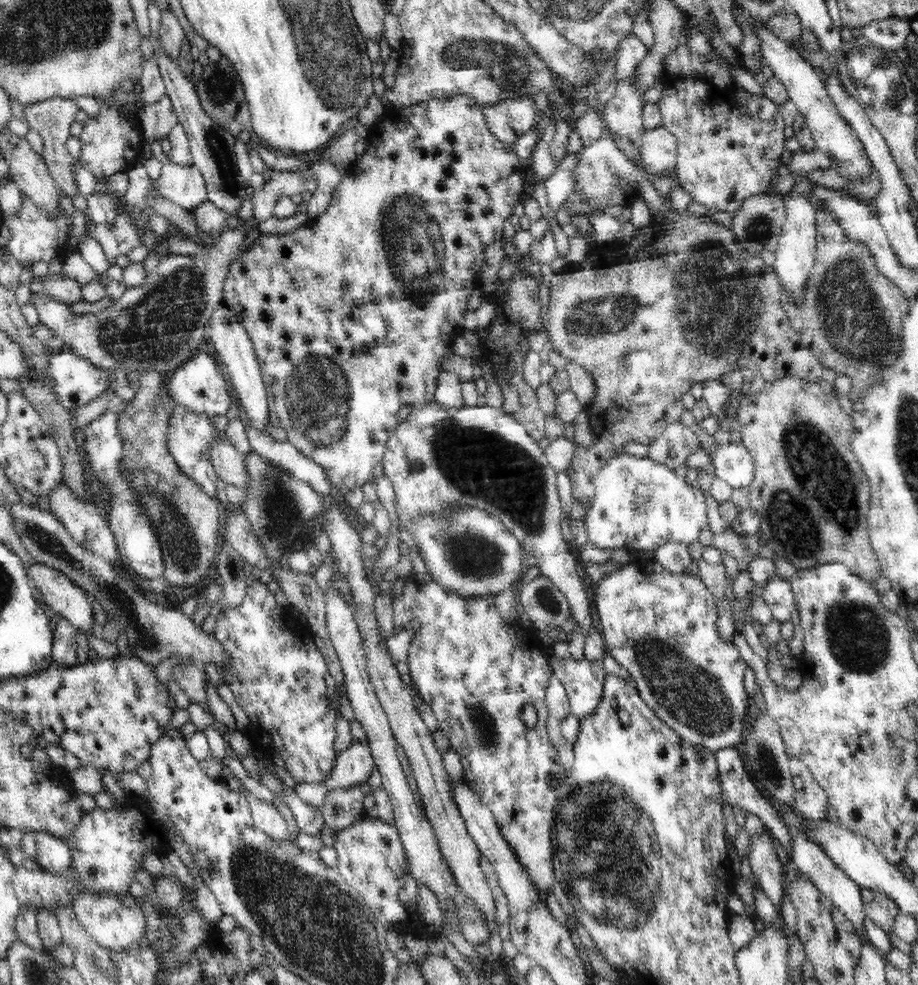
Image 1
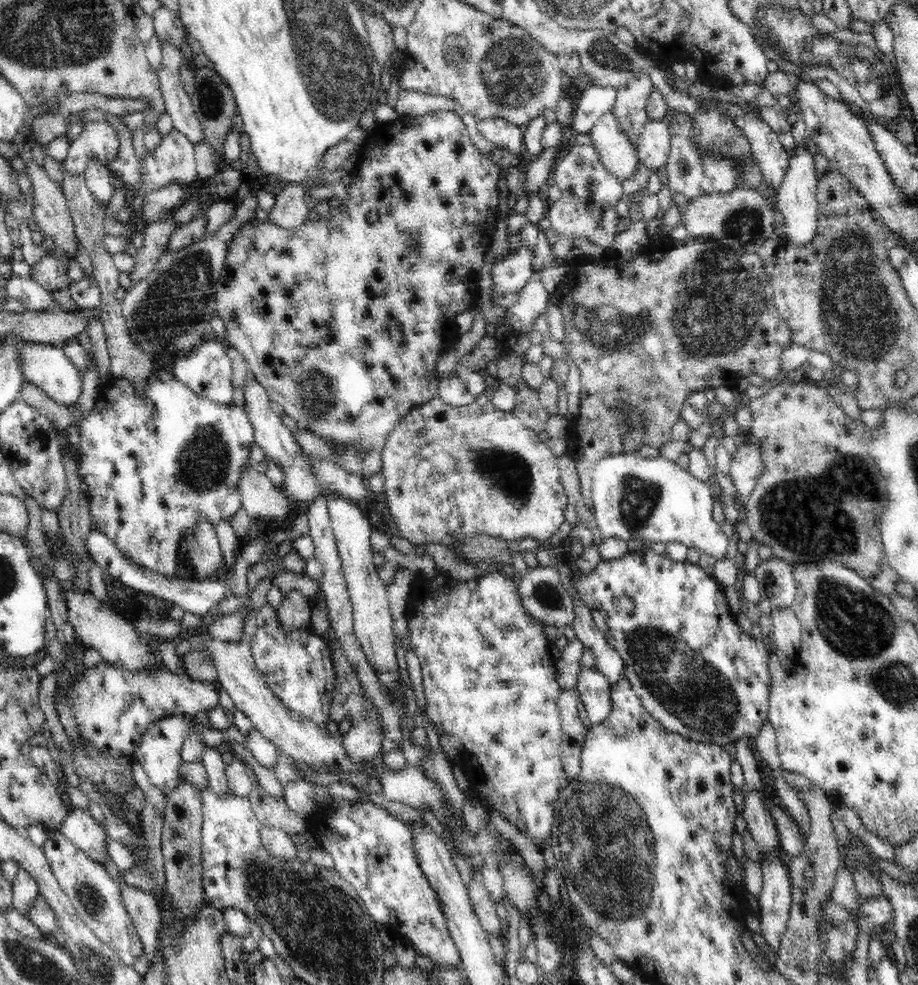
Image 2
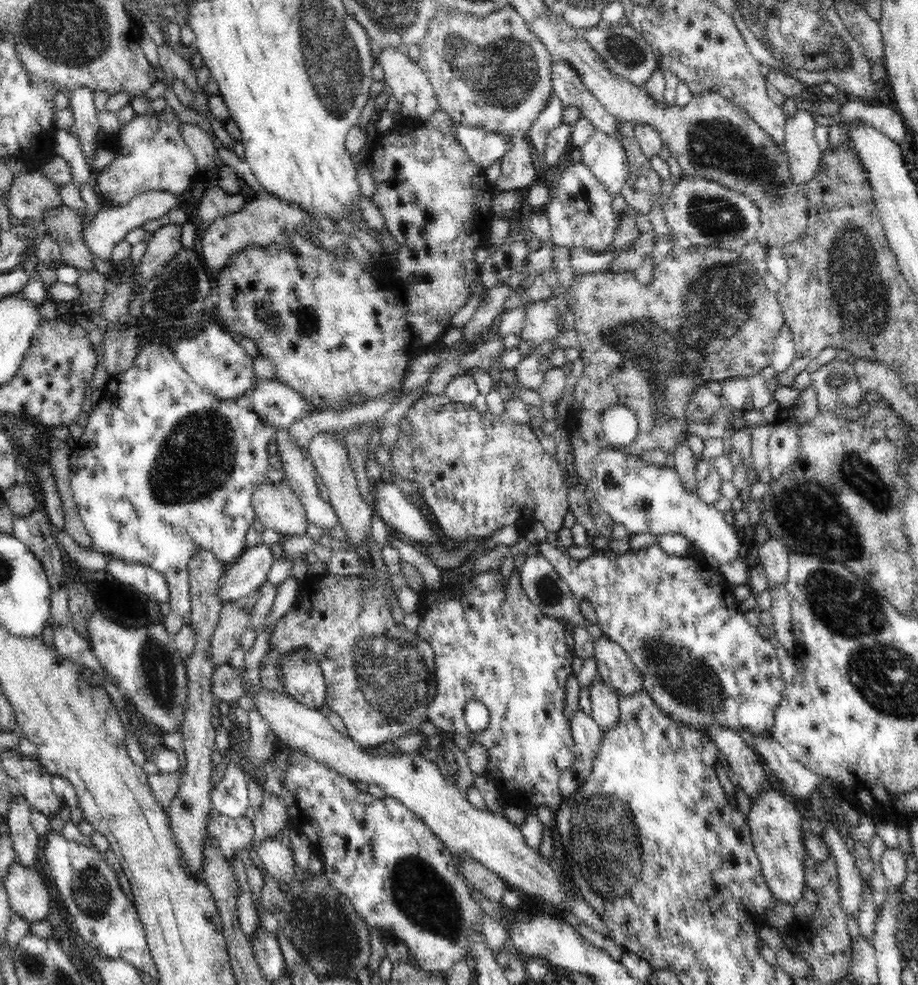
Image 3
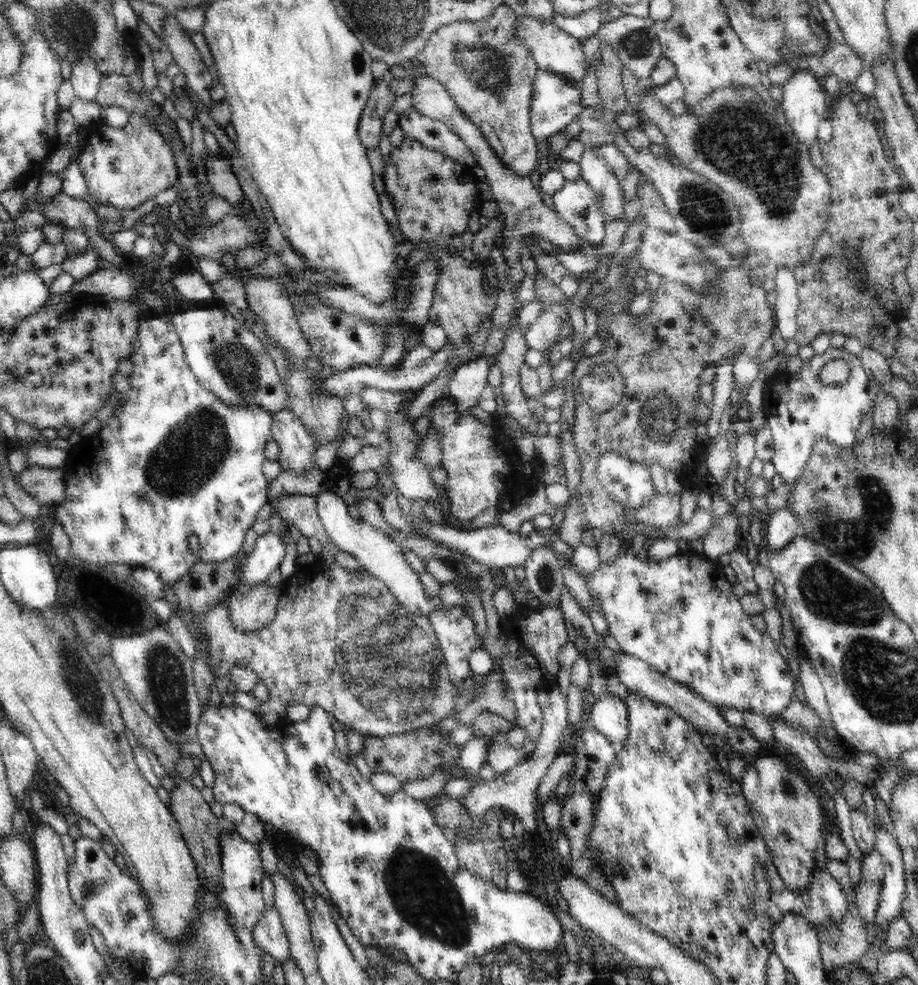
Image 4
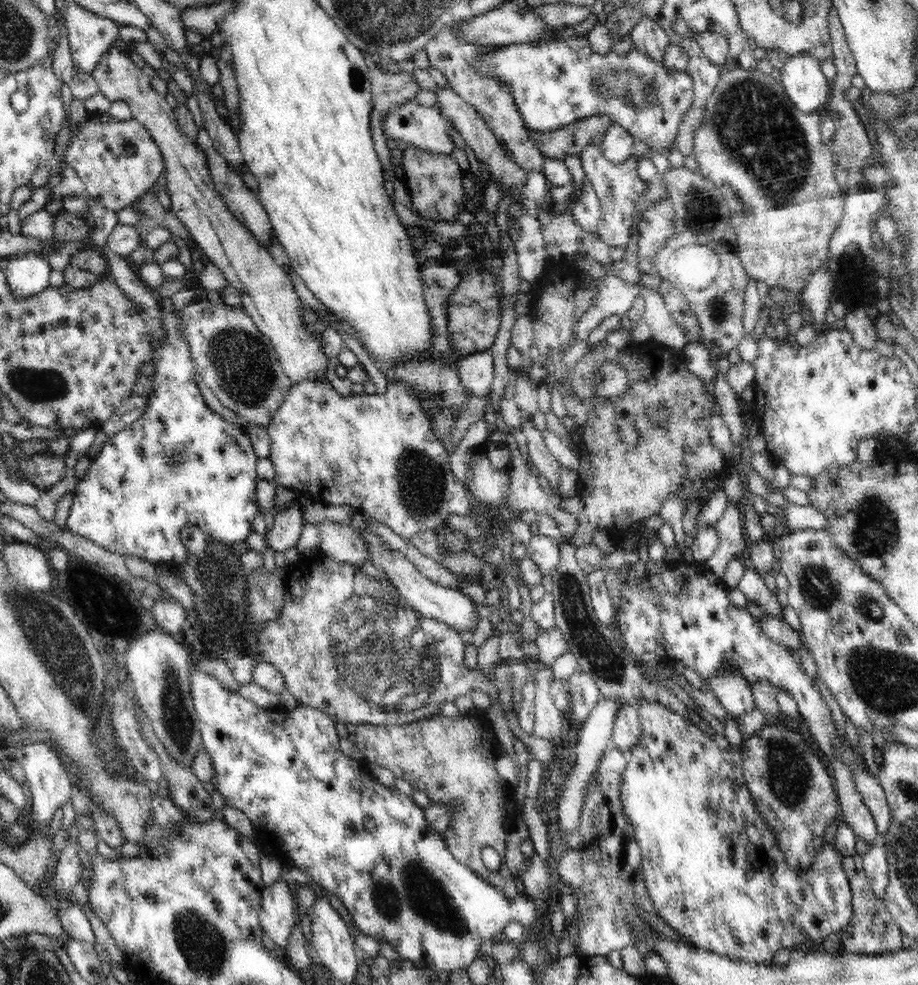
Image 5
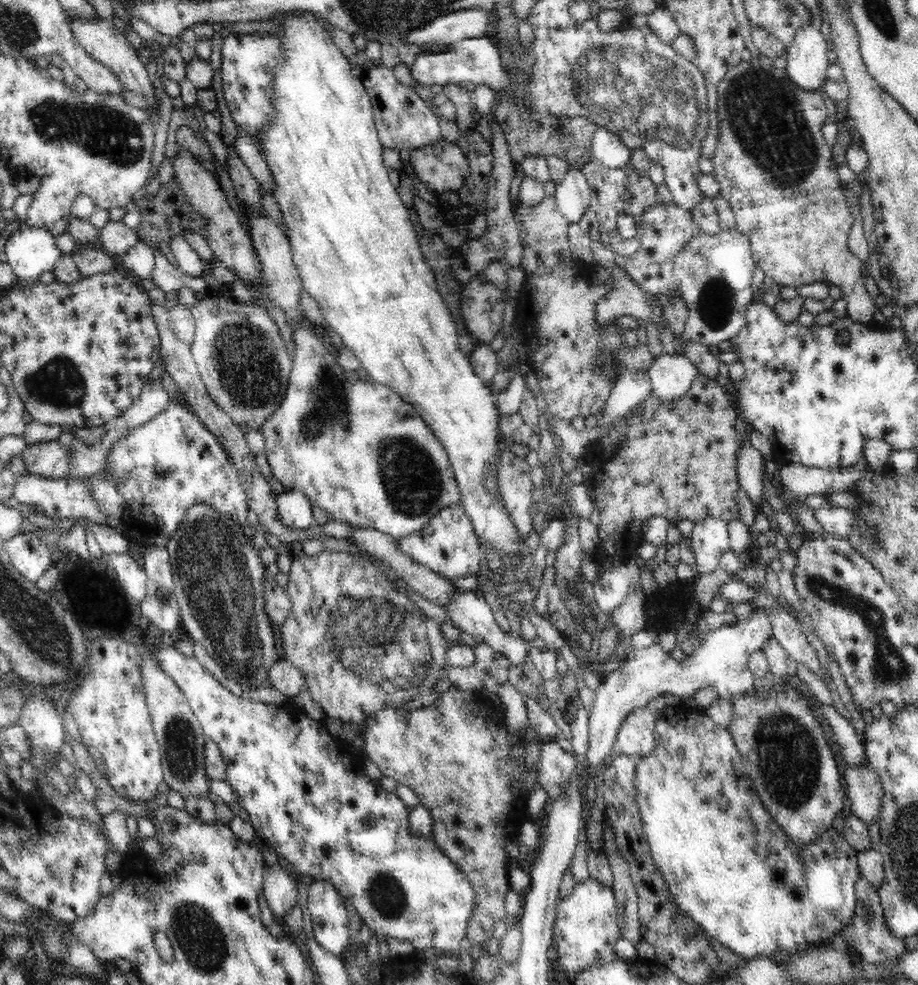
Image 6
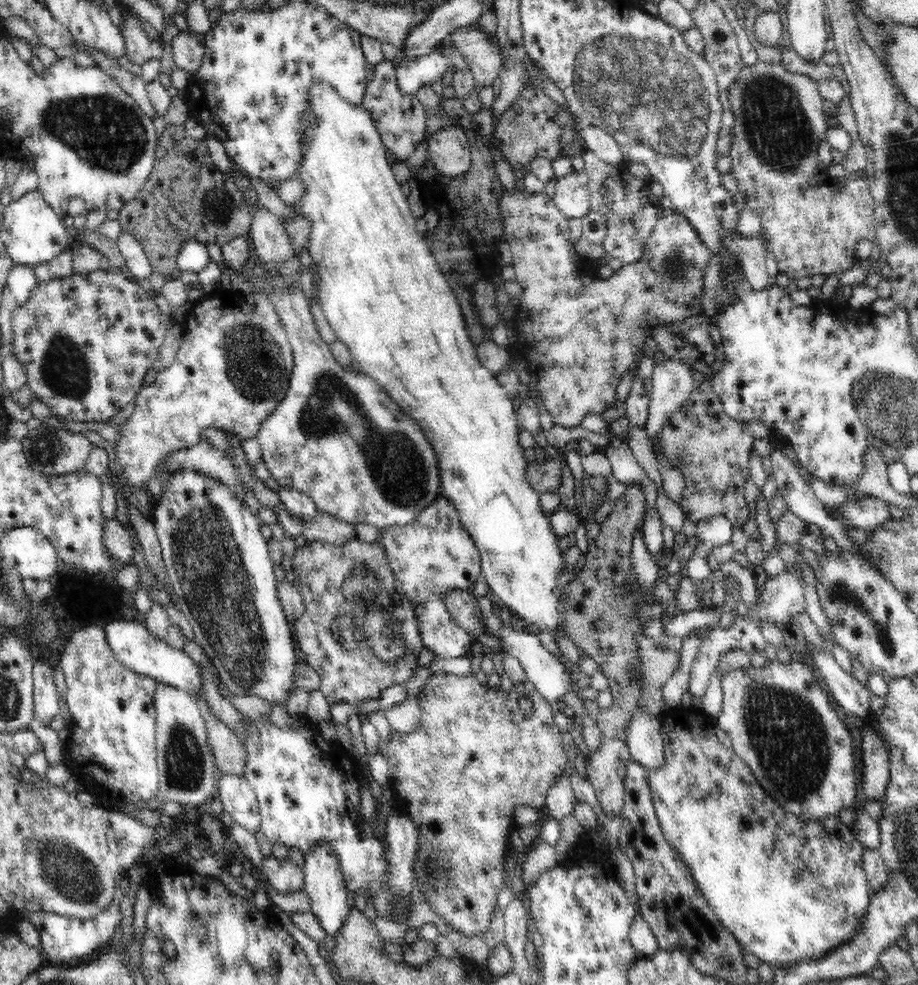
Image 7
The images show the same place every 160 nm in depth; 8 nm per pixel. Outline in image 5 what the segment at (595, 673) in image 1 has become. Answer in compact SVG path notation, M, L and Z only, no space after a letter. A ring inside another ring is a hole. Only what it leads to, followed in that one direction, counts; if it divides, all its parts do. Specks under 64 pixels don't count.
M632 705L617 708L616 718L612 722L612 742L625 754L640 740L641 720L638 709Z

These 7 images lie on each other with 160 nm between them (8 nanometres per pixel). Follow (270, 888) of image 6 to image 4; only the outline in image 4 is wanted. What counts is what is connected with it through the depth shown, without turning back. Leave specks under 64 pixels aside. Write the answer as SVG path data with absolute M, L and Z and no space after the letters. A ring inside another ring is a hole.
M274 905L262 912L262 918L253 929L253 942L277 963L283 964L290 958L290 942Z

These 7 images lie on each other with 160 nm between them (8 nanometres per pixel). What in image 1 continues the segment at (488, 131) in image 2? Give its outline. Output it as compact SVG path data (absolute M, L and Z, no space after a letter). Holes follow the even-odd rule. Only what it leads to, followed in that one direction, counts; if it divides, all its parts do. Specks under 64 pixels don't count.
M527 96L508 98L482 109L488 130L508 144L514 144L526 131L540 127L544 119L534 100Z

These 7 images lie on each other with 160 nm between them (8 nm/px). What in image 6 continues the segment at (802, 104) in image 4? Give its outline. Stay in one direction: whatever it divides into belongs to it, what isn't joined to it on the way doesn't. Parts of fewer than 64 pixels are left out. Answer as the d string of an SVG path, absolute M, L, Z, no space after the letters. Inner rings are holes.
M812 19L799 28L794 35L794 45L788 48L784 73L802 91L816 92L827 76L830 42Z

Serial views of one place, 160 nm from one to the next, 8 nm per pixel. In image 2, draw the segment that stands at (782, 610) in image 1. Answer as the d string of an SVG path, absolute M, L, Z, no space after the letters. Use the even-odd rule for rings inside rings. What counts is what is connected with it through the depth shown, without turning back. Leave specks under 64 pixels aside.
M772 555L766 560L761 559L755 569L755 575L762 589L761 596L769 598L772 608L791 606L797 587L791 564Z

